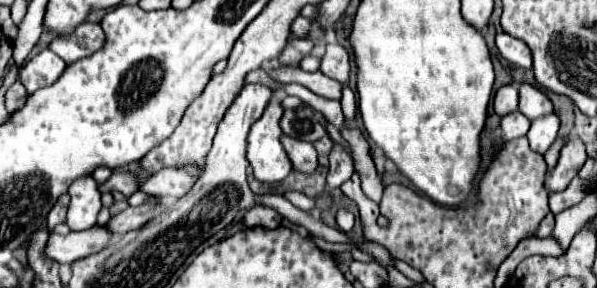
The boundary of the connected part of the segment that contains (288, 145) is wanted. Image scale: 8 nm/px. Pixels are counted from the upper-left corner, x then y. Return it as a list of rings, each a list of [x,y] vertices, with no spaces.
[[[281,136],[283,148],[293,164],[295,170],[299,172],[313,172],[317,168],[317,152],[311,144],[303,142],[303,140],[295,140],[291,136]]]

